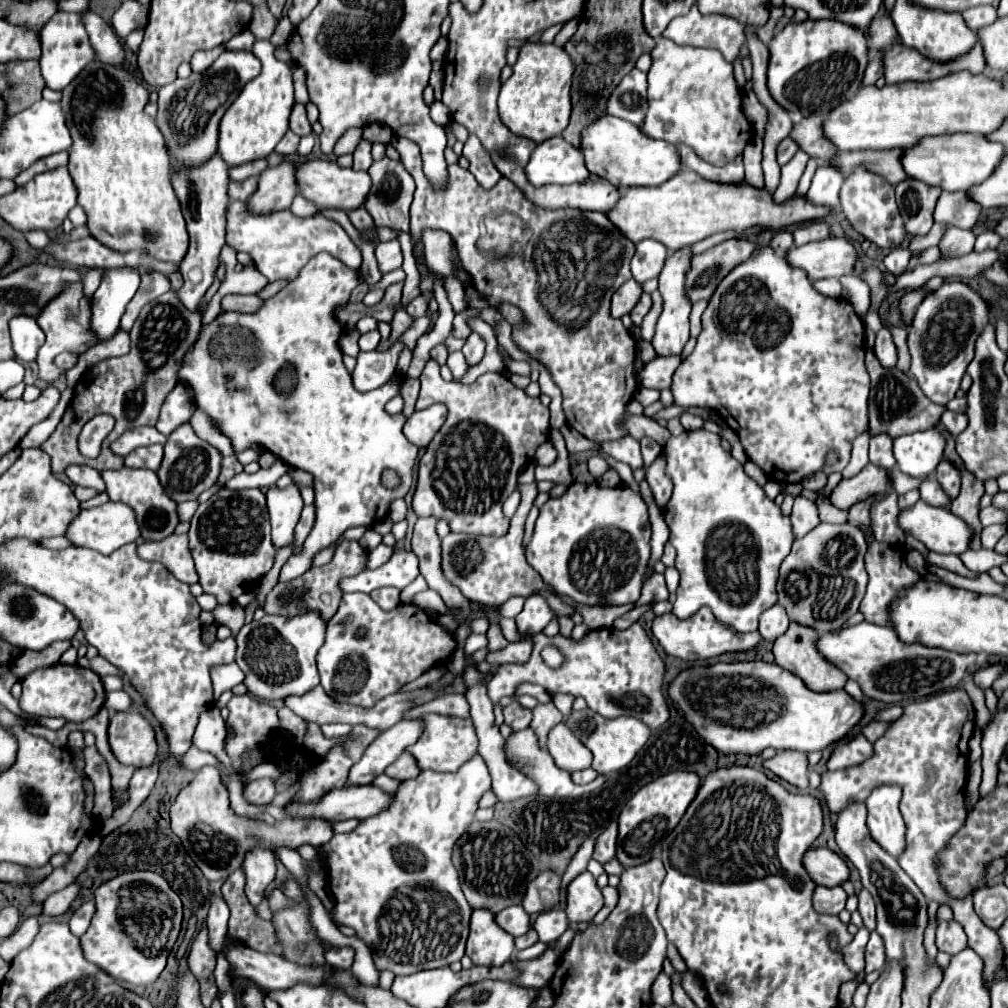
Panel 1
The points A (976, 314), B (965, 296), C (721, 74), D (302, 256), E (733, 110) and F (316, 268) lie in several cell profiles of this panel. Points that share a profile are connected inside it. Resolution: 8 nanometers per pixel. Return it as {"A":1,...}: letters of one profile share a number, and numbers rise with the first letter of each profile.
{"A":1,"B":1,"C":2,"D":3,"E":2,"F":4}

